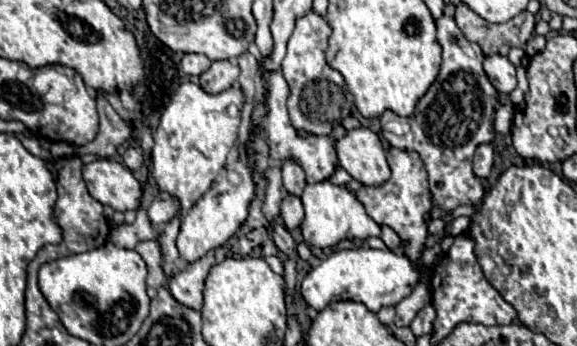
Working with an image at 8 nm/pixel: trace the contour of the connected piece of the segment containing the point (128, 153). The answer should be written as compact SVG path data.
M129 146L129 148L125 148L123 150L123 162L125 162L125 166L129 168L129 170L139 170L141 166L143 166L143 154L139 152L139 150L135 150L133 146Z

